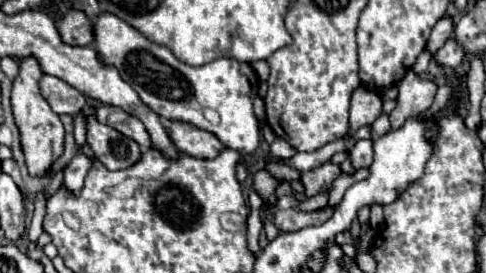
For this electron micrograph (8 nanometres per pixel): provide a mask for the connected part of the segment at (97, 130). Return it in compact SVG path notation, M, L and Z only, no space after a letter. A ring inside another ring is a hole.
M86 115L86 141L94 157L112 171L126 169L140 159L138 143L110 125L100 125L96 115Z

